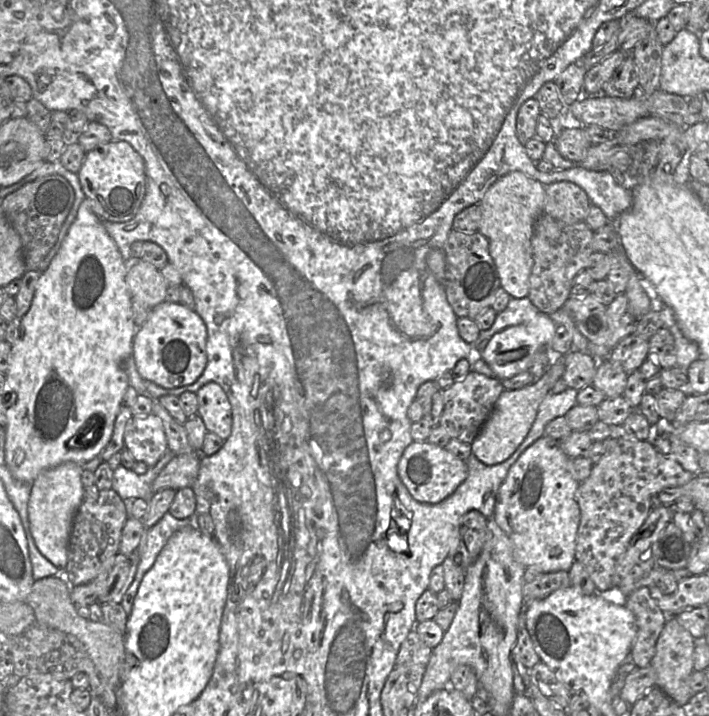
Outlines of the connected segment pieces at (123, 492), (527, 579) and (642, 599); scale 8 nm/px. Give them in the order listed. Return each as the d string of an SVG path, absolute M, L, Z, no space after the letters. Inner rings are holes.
M166 451L162 458L148 468L144 474L137 474L122 465L113 472L111 489L114 490L125 503L141 498L149 501L155 494L152 484L162 469L174 458L175 454Z
M525 568L522 596L524 607L537 600L543 600L558 589L571 585L567 571L541 572L536 568Z
M646 586L630 593L625 606L632 611L637 624L632 659L637 667L644 668L651 664L655 656L656 644L668 616L659 608Z

